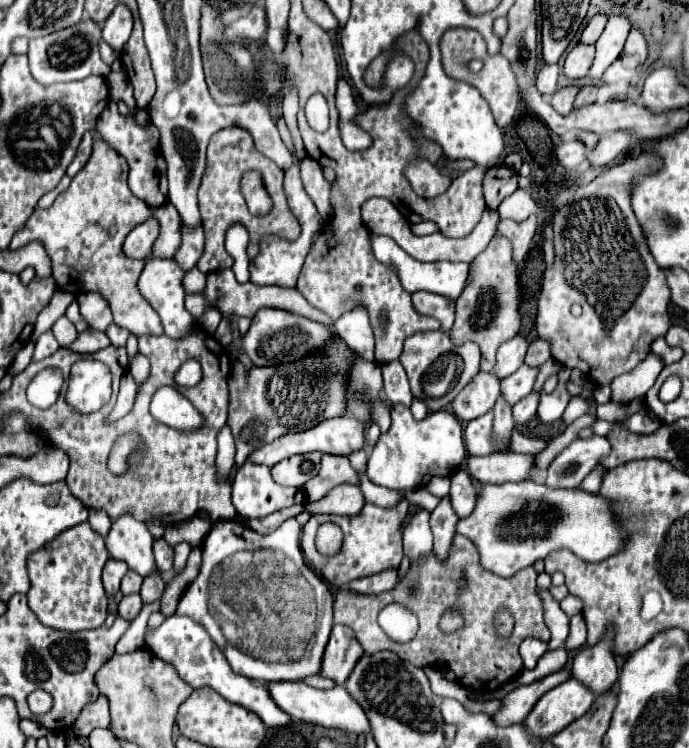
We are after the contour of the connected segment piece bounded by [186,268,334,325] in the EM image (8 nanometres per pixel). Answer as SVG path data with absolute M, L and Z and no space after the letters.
M225 268L221 271L209 273L206 277L206 291L200 295L186 295L186 309L194 315L200 317L206 307L216 307L222 313L234 313L238 317L254 317L256 311L260 311L262 307L274 307L274 309L286 309L298 315L306 315L312 321L318 321L322 325L332 325L334 321L318 311L316 307L312 307L296 289L280 289L280 287L256 287L252 283L238 283L231 268Z

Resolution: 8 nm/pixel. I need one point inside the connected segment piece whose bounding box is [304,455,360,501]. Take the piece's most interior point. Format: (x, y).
(335, 469)

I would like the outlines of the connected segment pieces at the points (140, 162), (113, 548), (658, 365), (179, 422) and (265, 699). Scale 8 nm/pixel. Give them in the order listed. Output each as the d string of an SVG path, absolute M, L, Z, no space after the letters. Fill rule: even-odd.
M110 103L104 113L98 117L98 125L96 131L100 133L102 141L106 141L108 145L112 145L114 151L118 151L130 167L130 177L128 177L128 185L134 191L136 197L140 197L142 201L148 203L148 207L158 209L168 201L168 193L166 193L166 165L158 153L158 129L154 125L148 127L140 127L134 123L132 115L122 117L118 113L116 103Z
M122 515L106 537L106 549L112 559L124 561L132 571L146 577L150 573L158 573L154 553L152 553L154 537L142 521L136 521L132 515Z
M648 355L632 371L622 373L612 381L612 385L610 385L612 399L618 403L626 403L636 397L644 397L646 391L654 385L654 381L662 369L664 369L664 361L658 355Z
M162 387L156 391L150 413L160 423L178 431L190 432L204 427L204 417L174 387Z
M174 615L172 619L164 621L158 629L154 629L154 631L146 630L145 643L150 645L152 653L158 659L174 665L174 669L178 671L182 681L186 681L190 687L194 687L194 689L200 689L204 685L212 687L224 699L254 711L272 729L274 727L288 727L292 723L292 717L288 717L288 713L284 713L274 703L274 699L268 693L268 687L264 683L256 683L254 679L248 679L244 675L236 675L232 671L230 663L226 661L224 653L218 649L218 645L206 633L206 629L202 625L198 625L198 623L194 623L190 617Z

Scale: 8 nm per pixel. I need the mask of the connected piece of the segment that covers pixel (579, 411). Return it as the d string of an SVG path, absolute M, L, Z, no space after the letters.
M572 397L570 403L568 403L568 407L566 407L566 411L564 411L564 415L562 415L562 421L566 425L570 425L578 417L582 417L584 413L588 413L588 401L582 399L582 397Z

